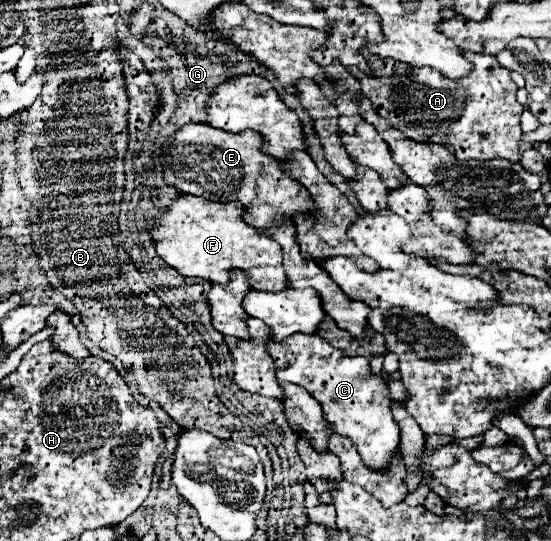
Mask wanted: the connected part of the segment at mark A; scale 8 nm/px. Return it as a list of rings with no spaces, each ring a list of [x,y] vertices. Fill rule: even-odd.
[[[362,49],[362,55],[370,63],[372,75],[354,67],[350,69],[352,75],[360,79],[362,93],[372,101],[376,113],[386,117],[408,139],[448,145],[460,161],[494,157],[510,163],[520,161],[520,115],[524,107],[516,101],[518,87],[510,79],[510,71],[500,67],[496,57],[464,53],[472,59],[474,69],[460,83],[452,83],[452,79],[444,79],[444,75],[428,67],[408,67],[406,63],[372,55],[368,49]]]

